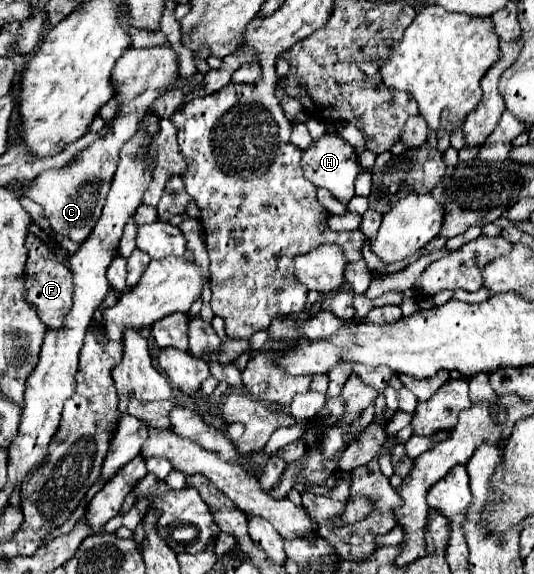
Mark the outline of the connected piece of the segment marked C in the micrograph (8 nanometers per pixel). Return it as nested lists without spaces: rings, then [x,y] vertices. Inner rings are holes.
[[[170,47],[126,49],[126,53],[116,61],[112,69],[112,85],[116,85],[118,111],[110,121],[110,131],[104,133],[104,137],[96,139],[88,149],[80,151],[80,157],[74,157],[66,167],[44,171],[40,177],[20,187],[24,197],[42,205],[44,215],[48,217],[48,223],[52,225],[52,231],[58,237],[68,237],[74,243],[82,243],[92,233],[96,221],[100,219],[122,145],[136,133],[138,123],[148,113],[152,101],[164,95],[176,79],[178,59],[174,49]]]

